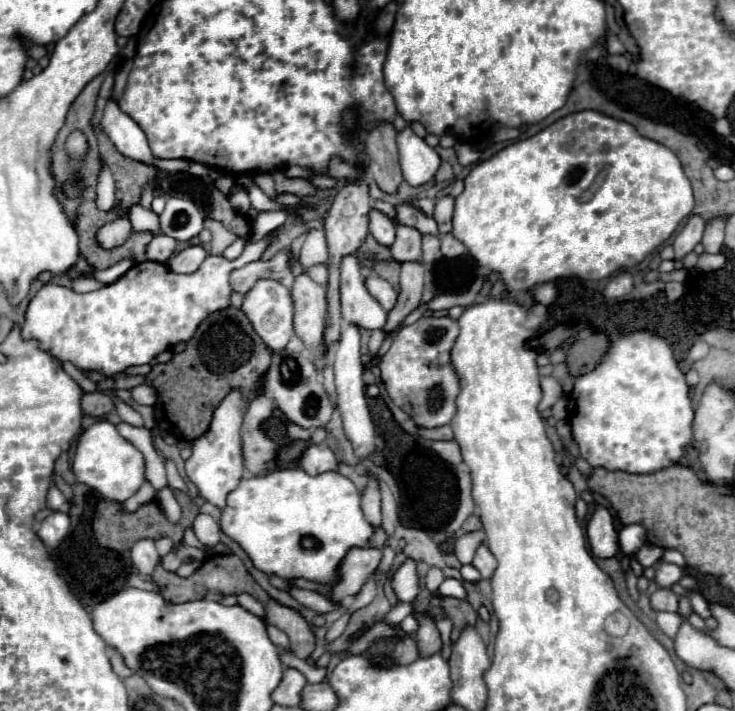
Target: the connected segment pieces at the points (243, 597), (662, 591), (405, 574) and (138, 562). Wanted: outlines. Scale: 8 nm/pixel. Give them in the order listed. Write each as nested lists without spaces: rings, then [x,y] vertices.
[[[237,594],[237,602],[243,606],[243,608],[247,608],[249,612],[253,612],[255,616],[259,616],[259,618],[265,618],[265,610],[263,610],[263,606],[251,596],[251,594]]]
[[[659,588],[655,594],[653,594],[653,606],[657,610],[667,610],[667,612],[677,612],[679,608],[679,596],[669,590],[669,588]]]
[[[407,558],[407,562],[395,572],[393,576],[393,590],[401,602],[413,602],[415,596],[419,594],[419,584],[417,584],[417,572],[415,572],[415,562]]]
[[[139,540],[131,548],[131,560],[133,560],[133,566],[137,568],[139,574],[151,576],[155,572],[157,564],[161,562],[161,556],[157,554],[157,548],[155,548],[153,540]]]

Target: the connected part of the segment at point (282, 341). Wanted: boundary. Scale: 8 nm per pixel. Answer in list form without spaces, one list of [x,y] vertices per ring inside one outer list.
[[[257,280],[255,286],[245,294],[241,310],[251,320],[255,332],[261,336],[271,352],[279,352],[287,346],[293,334],[293,304],[291,292],[279,280]]]

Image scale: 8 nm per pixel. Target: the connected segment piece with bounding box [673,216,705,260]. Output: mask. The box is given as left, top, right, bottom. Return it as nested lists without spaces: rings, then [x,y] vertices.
[[[691,216],[685,224],[685,228],[675,236],[673,250],[675,250],[675,260],[683,260],[699,242],[705,230],[705,220],[699,216]]]

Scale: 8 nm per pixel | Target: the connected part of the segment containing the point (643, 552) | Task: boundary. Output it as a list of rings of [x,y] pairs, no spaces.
[[[647,544],[647,546],[643,546],[635,556],[637,556],[637,560],[641,562],[643,568],[649,568],[649,566],[655,566],[655,564],[661,560],[661,556],[663,556],[663,548],[661,548],[661,546]]]

